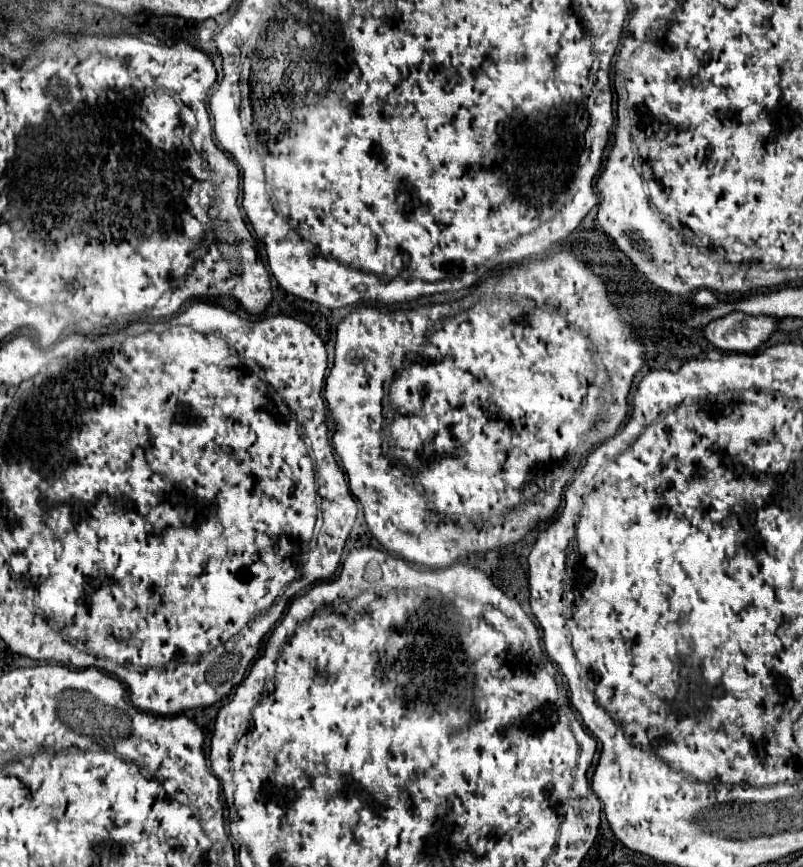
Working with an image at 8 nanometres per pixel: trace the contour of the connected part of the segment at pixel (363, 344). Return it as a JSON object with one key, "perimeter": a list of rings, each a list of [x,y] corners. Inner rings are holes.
{"perimeter":[[[562,249],[562,251],[556,251],[556,253],[548,255],[548,257],[542,257],[542,259],[536,259],[536,261],[530,261],[521,266],[510,266],[504,268],[497,272],[495,276],[491,277],[494,281],[484,281],[477,285],[474,288],[474,293],[461,300],[467,308],[458,311],[458,313],[452,313],[452,315],[448,315],[448,313],[440,313],[440,305],[438,304],[426,305],[424,307],[419,306],[419,308],[416,307],[413,309],[384,309],[384,307],[372,307],[372,305],[356,305],[356,307],[352,309],[352,313],[346,315],[346,317],[340,321],[340,325],[336,327],[334,367],[332,367],[330,375],[328,375],[328,379],[326,379],[326,401],[328,401],[328,409],[330,409],[330,413],[332,413],[332,425],[334,425],[334,435],[332,435],[334,449],[336,449],[336,453],[340,455],[340,459],[342,459],[342,467],[344,467],[346,473],[348,473],[352,493],[354,493],[354,495],[358,497],[358,501],[362,503],[362,509],[364,509],[364,515],[366,515],[366,523],[368,523],[368,529],[370,529],[372,537],[374,537],[374,539],[376,539],[386,551],[392,551],[392,553],[396,553],[396,555],[408,559],[410,563],[414,563],[414,565],[426,569],[448,567],[456,563],[459,559],[459,561],[464,561],[470,556],[477,558],[486,551],[508,545],[515,545],[519,543],[529,531],[538,527],[539,524],[552,519],[557,513],[558,505],[561,503],[564,488],[574,479],[574,470],[579,466],[580,458],[584,457],[584,455],[588,455],[596,445],[613,437],[617,433],[622,421],[626,419],[628,412],[630,411],[630,406],[628,405],[630,385],[632,385],[634,375],[644,367],[644,359],[646,359],[646,347],[643,341],[641,341],[641,335],[639,334],[637,327],[628,321],[624,321],[624,319],[620,317],[616,305],[614,305],[612,299],[610,299],[610,291],[608,291],[604,279],[596,277],[596,275],[590,271],[588,263],[582,261],[580,257],[576,257],[574,253]],[[606,393],[609,393],[616,399],[614,403],[606,405],[606,408],[604,409],[604,403],[606,403],[606,397],[604,397],[604,395],[606,395]]]}

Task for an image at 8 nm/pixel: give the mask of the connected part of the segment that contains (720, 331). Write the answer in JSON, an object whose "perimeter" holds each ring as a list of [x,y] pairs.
{"perimeter":[[[732,311],[708,323],[702,331],[704,337],[718,349],[752,353],[772,337],[778,321],[780,319],[774,315],[746,315]]]}

